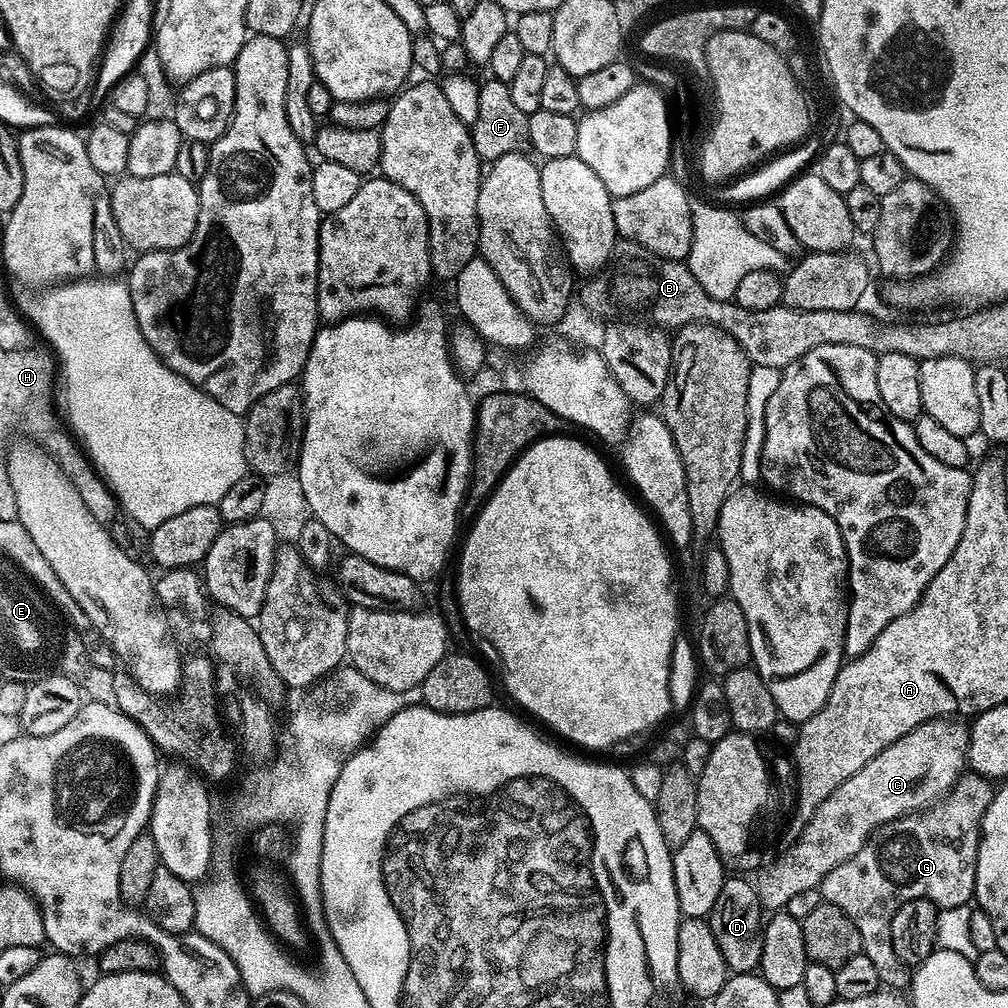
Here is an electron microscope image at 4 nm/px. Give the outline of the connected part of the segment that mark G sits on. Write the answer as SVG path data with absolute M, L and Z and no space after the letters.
M975 774L961 775L952 791L943 800L913 814L893 820L883 829L879 838L873 839L865 848L858 850L854 858L842 862L820 883L819 890L823 903L838 906L858 926L858 934L862 934L862 955L874 962L878 970L881 985L888 990L902 990L909 985L910 972L894 954L894 946L890 938L892 915L906 902L911 900L928 900L937 909L967 905L976 895L974 878L976 877L976 858L980 845L980 822L986 806L992 801L994 788L989 781Z

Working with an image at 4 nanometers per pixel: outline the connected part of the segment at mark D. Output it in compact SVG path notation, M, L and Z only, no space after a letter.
M732 874L725 879L722 891L718 894L718 902L714 902L710 913L714 942L718 942L718 950L722 950L722 958L732 974L756 972L759 969L766 923L757 885L736 875L740 874Z

